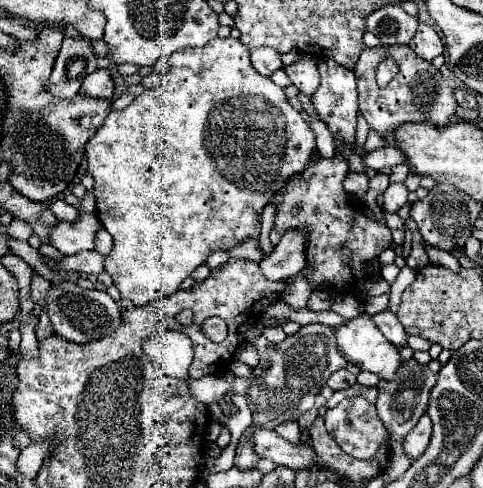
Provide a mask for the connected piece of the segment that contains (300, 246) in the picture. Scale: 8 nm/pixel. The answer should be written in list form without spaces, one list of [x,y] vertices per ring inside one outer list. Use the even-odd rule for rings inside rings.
[[[289,230],[275,246],[275,250],[259,262],[265,278],[279,282],[299,274],[305,266],[305,244],[307,234],[303,230]]]

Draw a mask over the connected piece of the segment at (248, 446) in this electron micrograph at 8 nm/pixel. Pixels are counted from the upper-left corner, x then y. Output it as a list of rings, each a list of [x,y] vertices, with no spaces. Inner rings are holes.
[[[241,438],[239,446],[237,446],[237,456],[235,456],[235,468],[239,470],[251,470],[255,466],[255,462],[259,460],[259,456],[253,452],[253,444],[249,442],[249,438]]]

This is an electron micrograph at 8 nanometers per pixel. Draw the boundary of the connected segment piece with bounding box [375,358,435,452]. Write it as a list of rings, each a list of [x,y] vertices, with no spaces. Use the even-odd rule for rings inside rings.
[[[415,358],[401,364],[401,370],[393,382],[385,382],[385,380],[379,382],[379,398],[375,406],[377,406],[377,414],[381,422],[391,434],[393,452],[401,452],[403,436],[417,424],[421,414],[427,412],[427,400],[429,400],[429,392],[433,386],[435,386],[435,374],[429,370],[429,366],[421,366]],[[417,378],[421,378],[419,386],[417,386],[419,382]]]

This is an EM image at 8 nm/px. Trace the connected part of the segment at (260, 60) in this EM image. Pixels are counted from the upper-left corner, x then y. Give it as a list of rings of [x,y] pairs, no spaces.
[[[269,48],[251,50],[249,58],[251,58],[253,68],[255,68],[259,74],[263,74],[263,76],[271,76],[271,72],[275,72],[277,68],[283,68],[281,54],[277,54],[275,50],[269,50]]]

